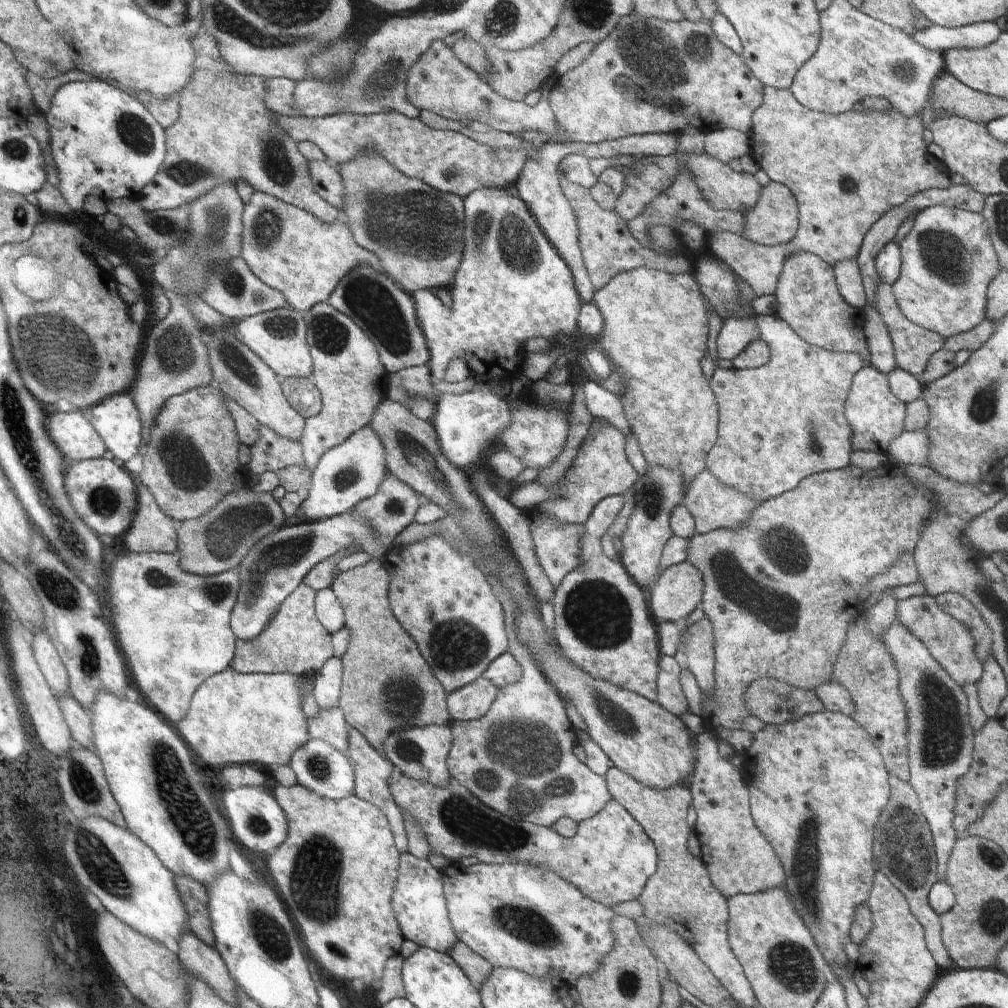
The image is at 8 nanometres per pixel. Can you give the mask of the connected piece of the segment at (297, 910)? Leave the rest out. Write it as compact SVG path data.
M278 782L270 791L286 816L289 835L274 850L276 854L270 854L268 868L276 880L282 900L290 910L290 916L302 932L310 956L320 969L330 972L334 979L344 982L358 978L364 987L370 987L372 982L381 980L386 961L400 954L405 940L391 905L400 854L394 845L386 816L376 806L355 795L330 800L298 784L285 788Z

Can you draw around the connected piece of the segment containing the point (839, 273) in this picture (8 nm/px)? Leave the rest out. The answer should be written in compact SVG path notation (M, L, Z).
M854 258L840 260L832 266L840 295L853 308L865 310L868 300L860 276L860 268Z

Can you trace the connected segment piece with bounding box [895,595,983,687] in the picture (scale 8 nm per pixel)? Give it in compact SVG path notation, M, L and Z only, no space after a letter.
M912 596L912 598L900 600L895 616L898 616L898 621L906 630L910 630L910 633L926 646L926 650L930 652L934 662L938 662L942 666L942 670L946 670L946 674L956 685L960 687L966 686L966 684L975 685L983 676L983 665L976 655L974 638L972 638L970 630L962 622L958 622L956 618L946 614L938 606L934 597Z

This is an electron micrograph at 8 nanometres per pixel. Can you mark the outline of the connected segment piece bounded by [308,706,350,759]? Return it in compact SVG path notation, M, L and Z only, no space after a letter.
M334 706L329 710L320 709L320 716L312 718L308 722L308 733L311 739L320 740L330 744L334 750L338 750L342 756L348 759L348 732L349 724L346 723L340 706Z

